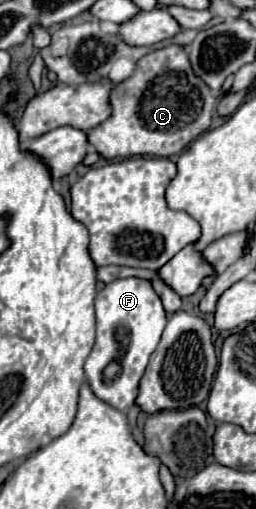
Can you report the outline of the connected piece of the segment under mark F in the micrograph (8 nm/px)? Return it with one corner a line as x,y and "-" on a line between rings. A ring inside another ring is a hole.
138,277
116,279
96,295
96,343
86,359
84,371
98,399
120,411
136,403
140,379
146,371
150,355
156,351
160,343
166,321
168,319
160,297
152,289
152,285
148,285
148,281
144,279
-
110,361
122,363
120,373
112,381
104,379
104,369

